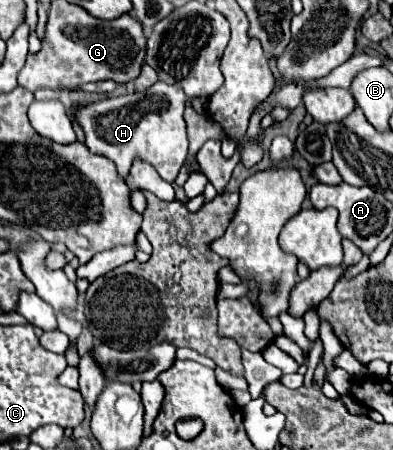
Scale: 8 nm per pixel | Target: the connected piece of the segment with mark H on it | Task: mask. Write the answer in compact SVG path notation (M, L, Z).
M157 82L151 88L127 96L107 96L95 102L81 104L75 110L75 120L85 132L85 146L115 162L119 176L129 172L133 158L141 158L163 176L167 182L175 182L185 158L187 158L187 130L183 120L185 92L177 84Z

